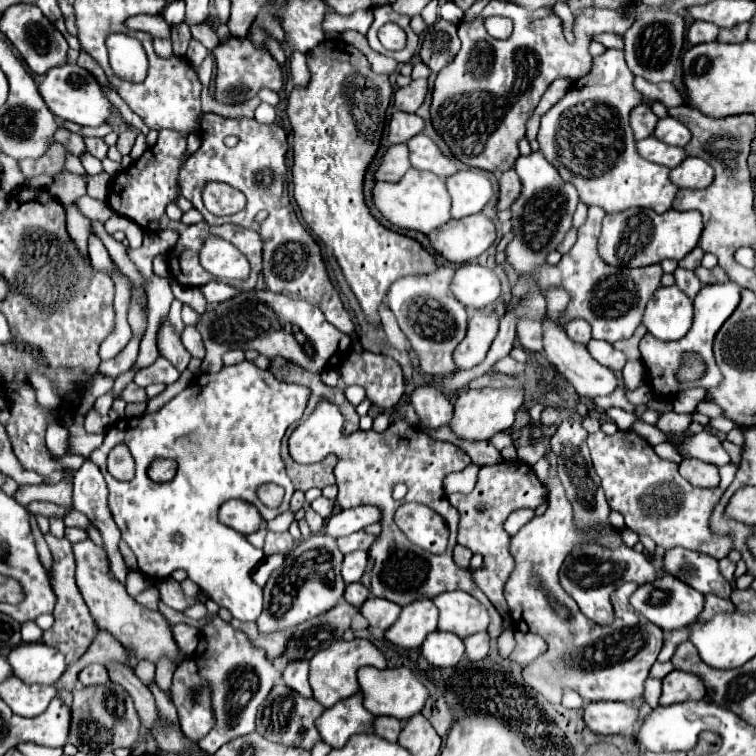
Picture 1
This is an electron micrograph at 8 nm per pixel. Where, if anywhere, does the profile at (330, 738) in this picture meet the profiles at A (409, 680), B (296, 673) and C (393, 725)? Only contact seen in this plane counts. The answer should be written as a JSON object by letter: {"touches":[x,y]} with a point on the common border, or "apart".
{"A":{"touches":[364,705]},"B":"apart","C":{"touches":[372,724]}}

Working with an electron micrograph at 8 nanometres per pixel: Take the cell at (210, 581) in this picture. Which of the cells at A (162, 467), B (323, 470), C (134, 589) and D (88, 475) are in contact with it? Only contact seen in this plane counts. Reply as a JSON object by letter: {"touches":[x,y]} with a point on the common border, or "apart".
{"A":{"touches":[162,458]},"B":{"touches":[283,460]},"C":{"touches":[146,575]},"D":{"touches":[107,496]}}

